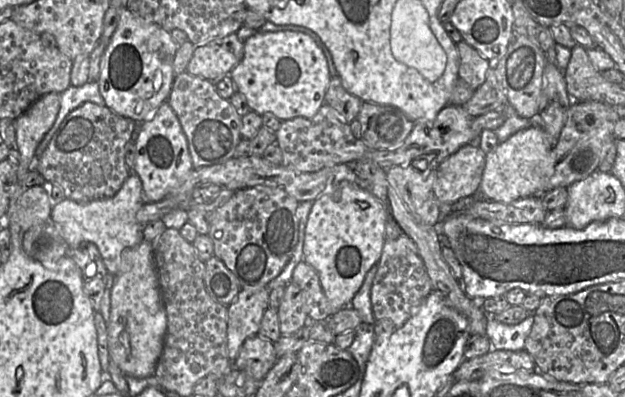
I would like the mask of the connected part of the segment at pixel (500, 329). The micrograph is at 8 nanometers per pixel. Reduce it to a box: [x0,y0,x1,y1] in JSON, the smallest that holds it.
[486,314,533,352]

